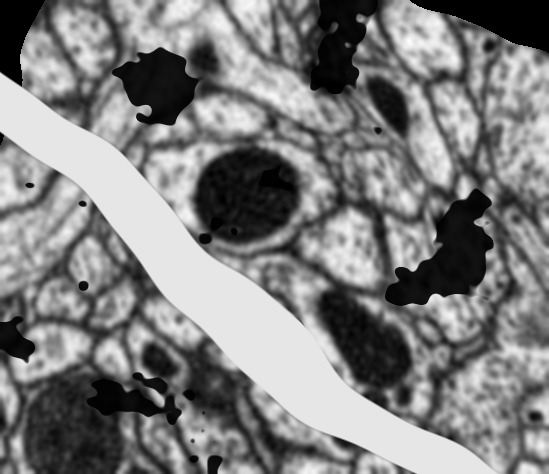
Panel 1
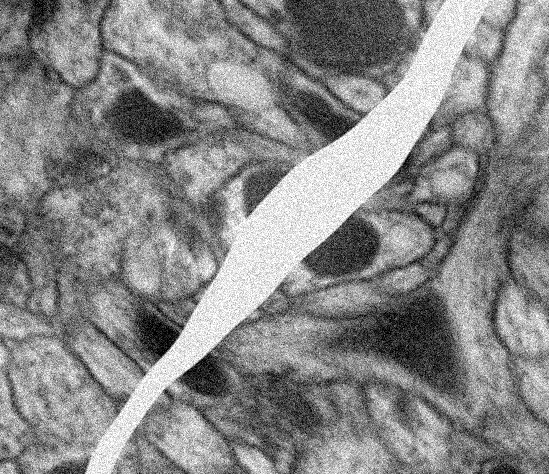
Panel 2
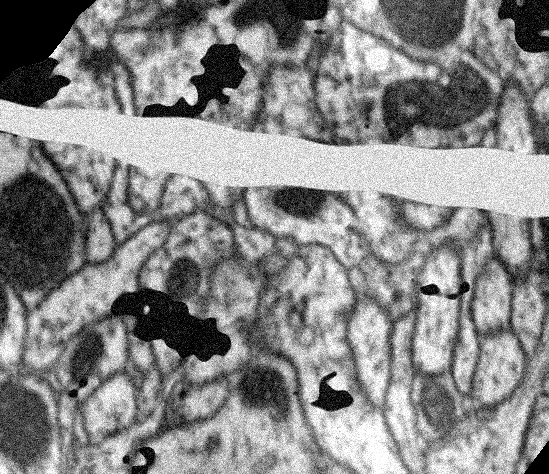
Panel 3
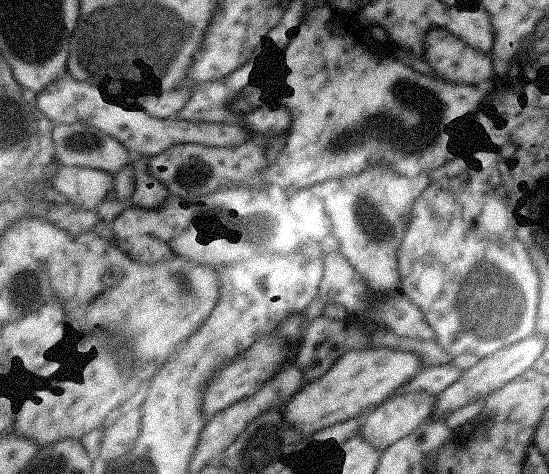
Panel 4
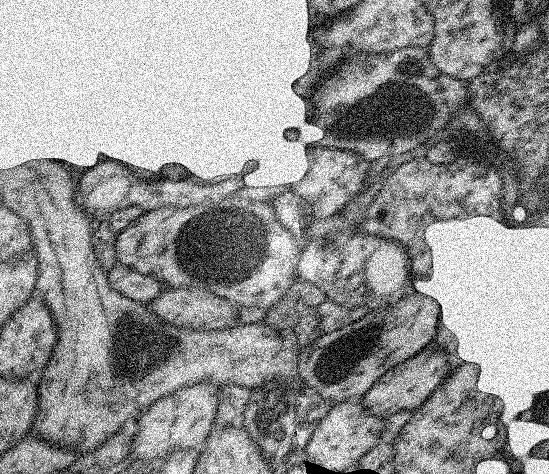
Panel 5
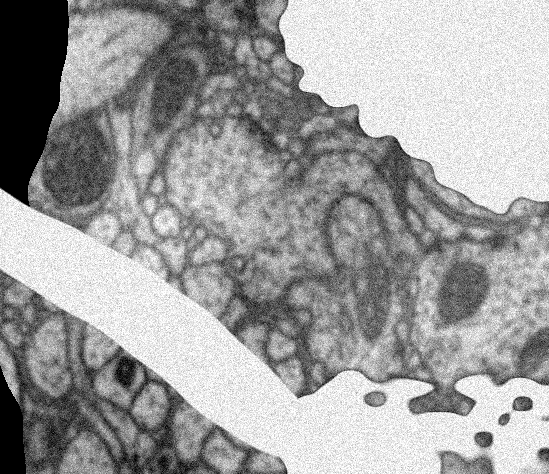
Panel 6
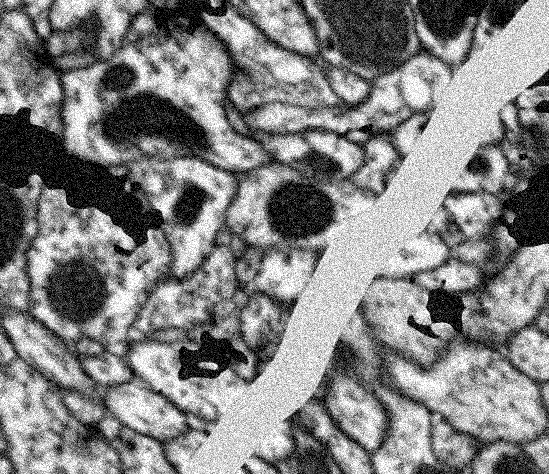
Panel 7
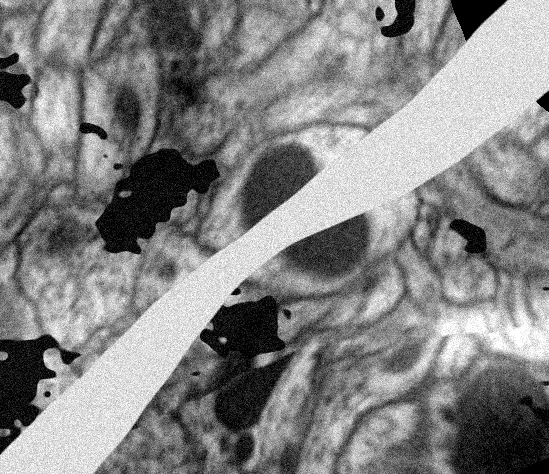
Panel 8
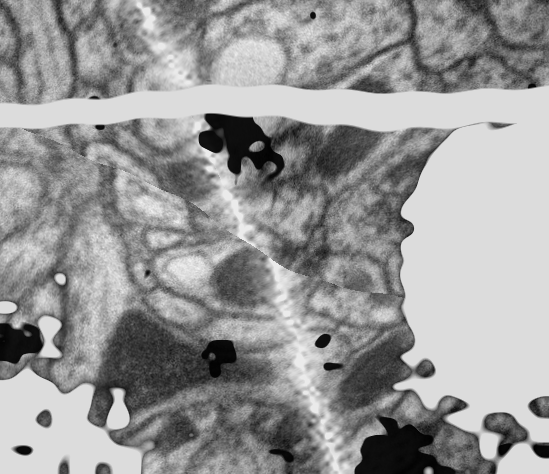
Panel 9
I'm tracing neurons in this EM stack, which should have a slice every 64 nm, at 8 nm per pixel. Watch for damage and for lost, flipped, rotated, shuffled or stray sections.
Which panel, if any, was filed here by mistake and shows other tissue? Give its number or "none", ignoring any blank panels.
6

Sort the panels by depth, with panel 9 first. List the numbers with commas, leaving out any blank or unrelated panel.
9, 2, 5, 1, 8, 7, 4, 3

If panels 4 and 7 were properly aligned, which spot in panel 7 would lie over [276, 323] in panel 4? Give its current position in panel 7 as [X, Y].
[273, 308]

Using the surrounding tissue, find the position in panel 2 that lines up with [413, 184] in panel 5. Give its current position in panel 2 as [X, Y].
[122, 191]

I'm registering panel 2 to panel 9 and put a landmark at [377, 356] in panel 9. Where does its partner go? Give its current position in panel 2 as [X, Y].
[159, 330]

